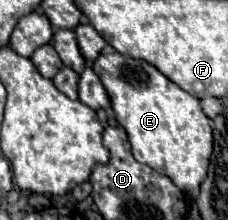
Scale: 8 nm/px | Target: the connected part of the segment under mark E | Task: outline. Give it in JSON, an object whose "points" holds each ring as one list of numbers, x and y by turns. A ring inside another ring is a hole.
{"points":[[118,52,98,56,92,68,108,92,114,118,118,120,118,124,126,130,130,138,134,158,140,164,146,164,154,168,156,172,162,172,164,176,168,176,188,198,198,198,200,184,206,178,208,162,212,156,212,126,210,126,208,116,200,108,200,100,188,94,186,90,182,90,180,86,176,86,170,78,166,78,152,64,144,60,134,60,130,56,122,56]]}

